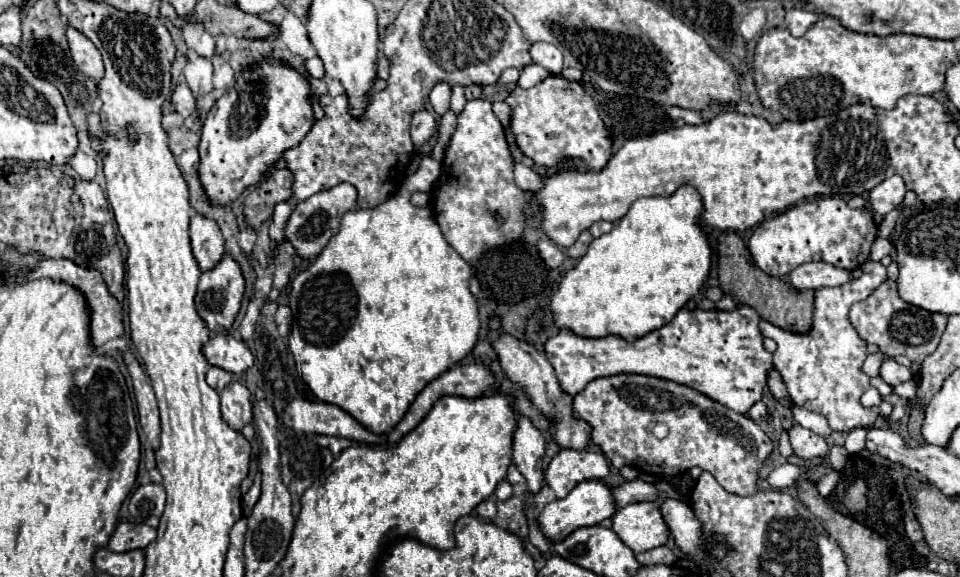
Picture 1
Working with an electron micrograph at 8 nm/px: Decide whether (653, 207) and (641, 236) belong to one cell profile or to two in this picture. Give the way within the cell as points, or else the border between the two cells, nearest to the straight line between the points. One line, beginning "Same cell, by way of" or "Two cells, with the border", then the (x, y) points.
Same cell, by way of (653, 223)

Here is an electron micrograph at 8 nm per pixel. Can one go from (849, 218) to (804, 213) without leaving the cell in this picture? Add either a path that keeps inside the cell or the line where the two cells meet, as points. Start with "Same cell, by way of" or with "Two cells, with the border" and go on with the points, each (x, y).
Same cell, by way of (819, 238)

